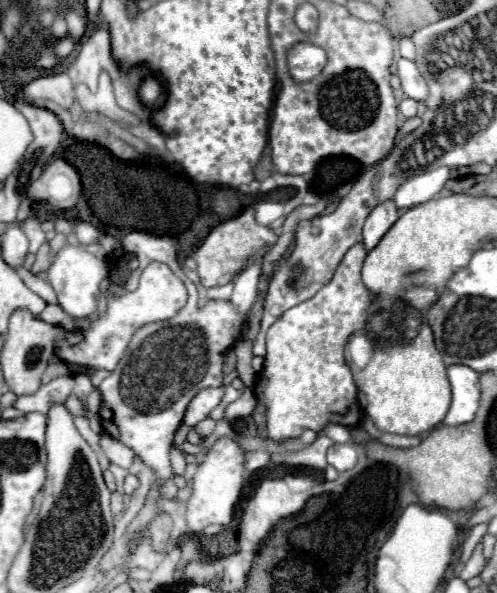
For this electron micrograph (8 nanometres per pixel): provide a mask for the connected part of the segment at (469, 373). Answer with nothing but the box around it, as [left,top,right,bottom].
[442,365,480,425]

